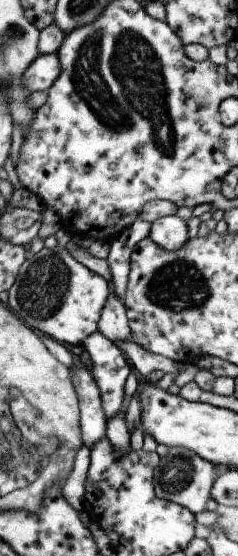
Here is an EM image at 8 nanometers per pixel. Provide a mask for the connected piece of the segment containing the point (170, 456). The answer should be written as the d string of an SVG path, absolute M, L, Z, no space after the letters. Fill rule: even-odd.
M168 447L165 456L159 458L153 472L153 487L159 499L189 508L194 514L206 508L211 498L211 490L217 479L216 465L204 460L193 450L184 447Z

